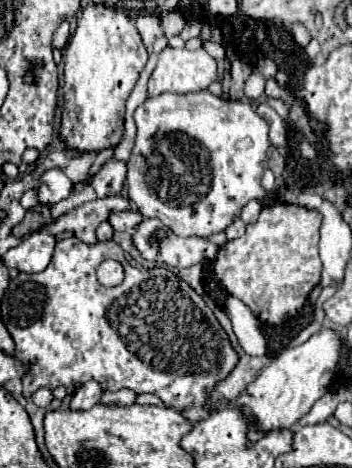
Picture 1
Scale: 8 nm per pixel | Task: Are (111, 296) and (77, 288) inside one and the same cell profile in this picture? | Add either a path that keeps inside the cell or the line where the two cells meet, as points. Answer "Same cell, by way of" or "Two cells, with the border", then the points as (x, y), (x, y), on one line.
Same cell, by way of (92, 305)

